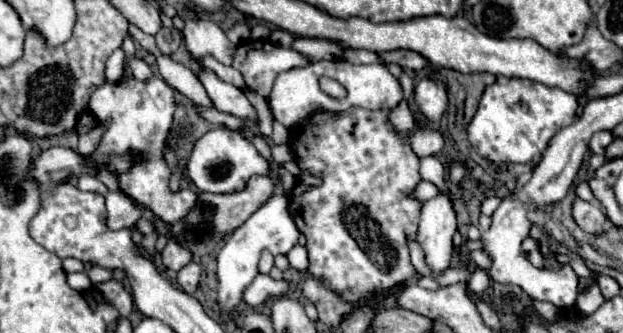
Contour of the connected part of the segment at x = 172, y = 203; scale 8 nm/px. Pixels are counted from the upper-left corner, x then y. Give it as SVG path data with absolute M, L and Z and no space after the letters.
M127 76L119 82L105 82L97 86L89 96L87 110L93 114L97 124L105 126L105 134L93 152L93 160L105 164L105 160L111 160L113 156L133 156L135 160L129 172L115 174L121 192L137 200L137 204L151 210L167 224L181 220L195 206L197 194L191 190L171 192L169 188L171 170L165 162L163 150L167 148L167 136L175 112L173 88L159 76L151 76L149 80Z

